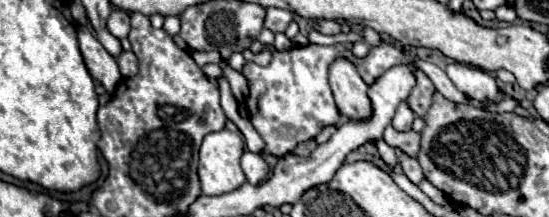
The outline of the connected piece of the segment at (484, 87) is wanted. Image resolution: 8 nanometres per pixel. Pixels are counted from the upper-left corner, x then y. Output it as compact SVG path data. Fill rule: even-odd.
M451 62L447 66L447 76L451 82L467 96L477 98L477 100L501 100L505 94L499 90L495 84L495 78L477 68L477 66L467 66L459 62Z

